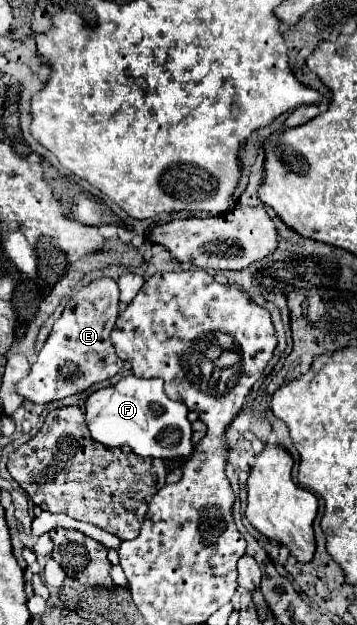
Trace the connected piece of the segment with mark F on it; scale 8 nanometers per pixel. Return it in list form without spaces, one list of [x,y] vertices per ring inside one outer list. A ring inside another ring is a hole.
[[[135,375],[123,377],[113,387],[95,391],[85,403],[85,417],[91,437],[105,447],[131,449],[139,457],[189,457],[193,445],[187,413],[189,409],[183,401],[173,401],[165,395],[163,379],[141,379]]]

